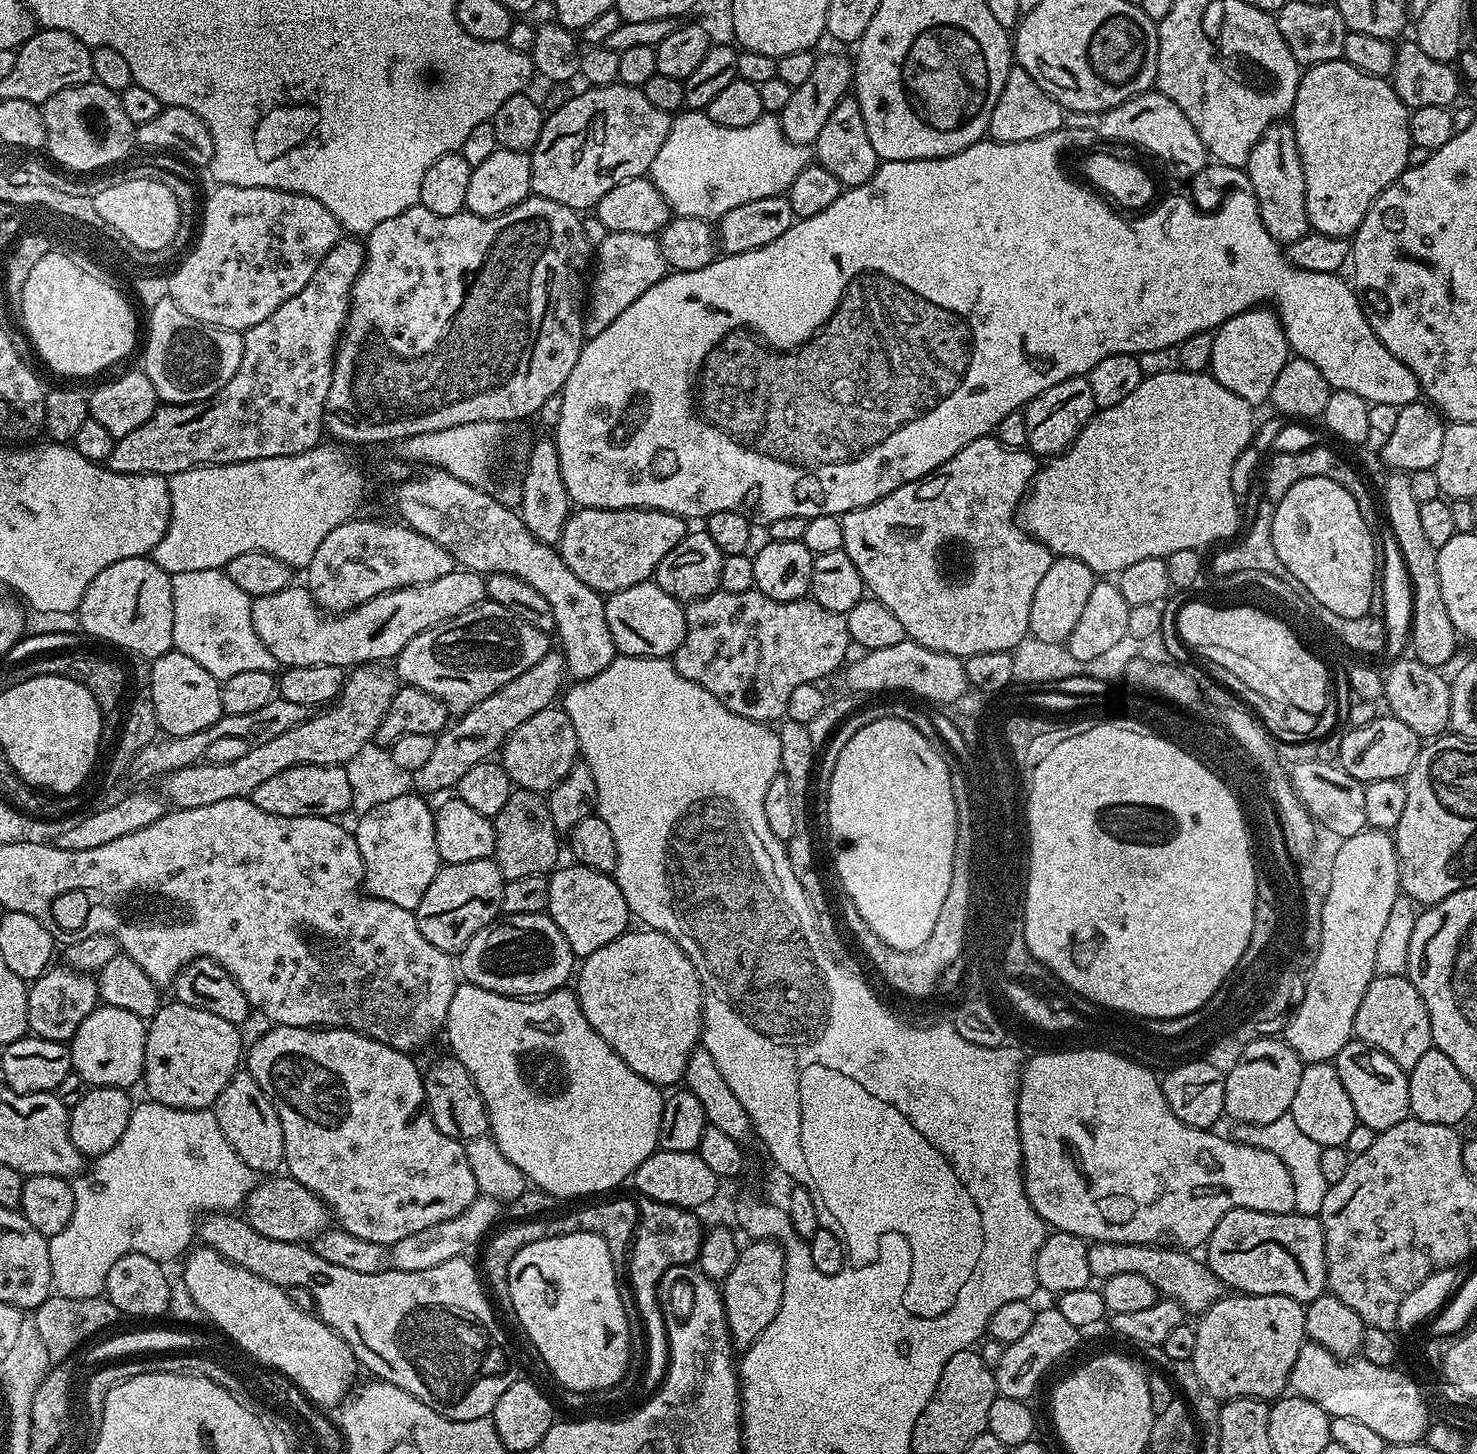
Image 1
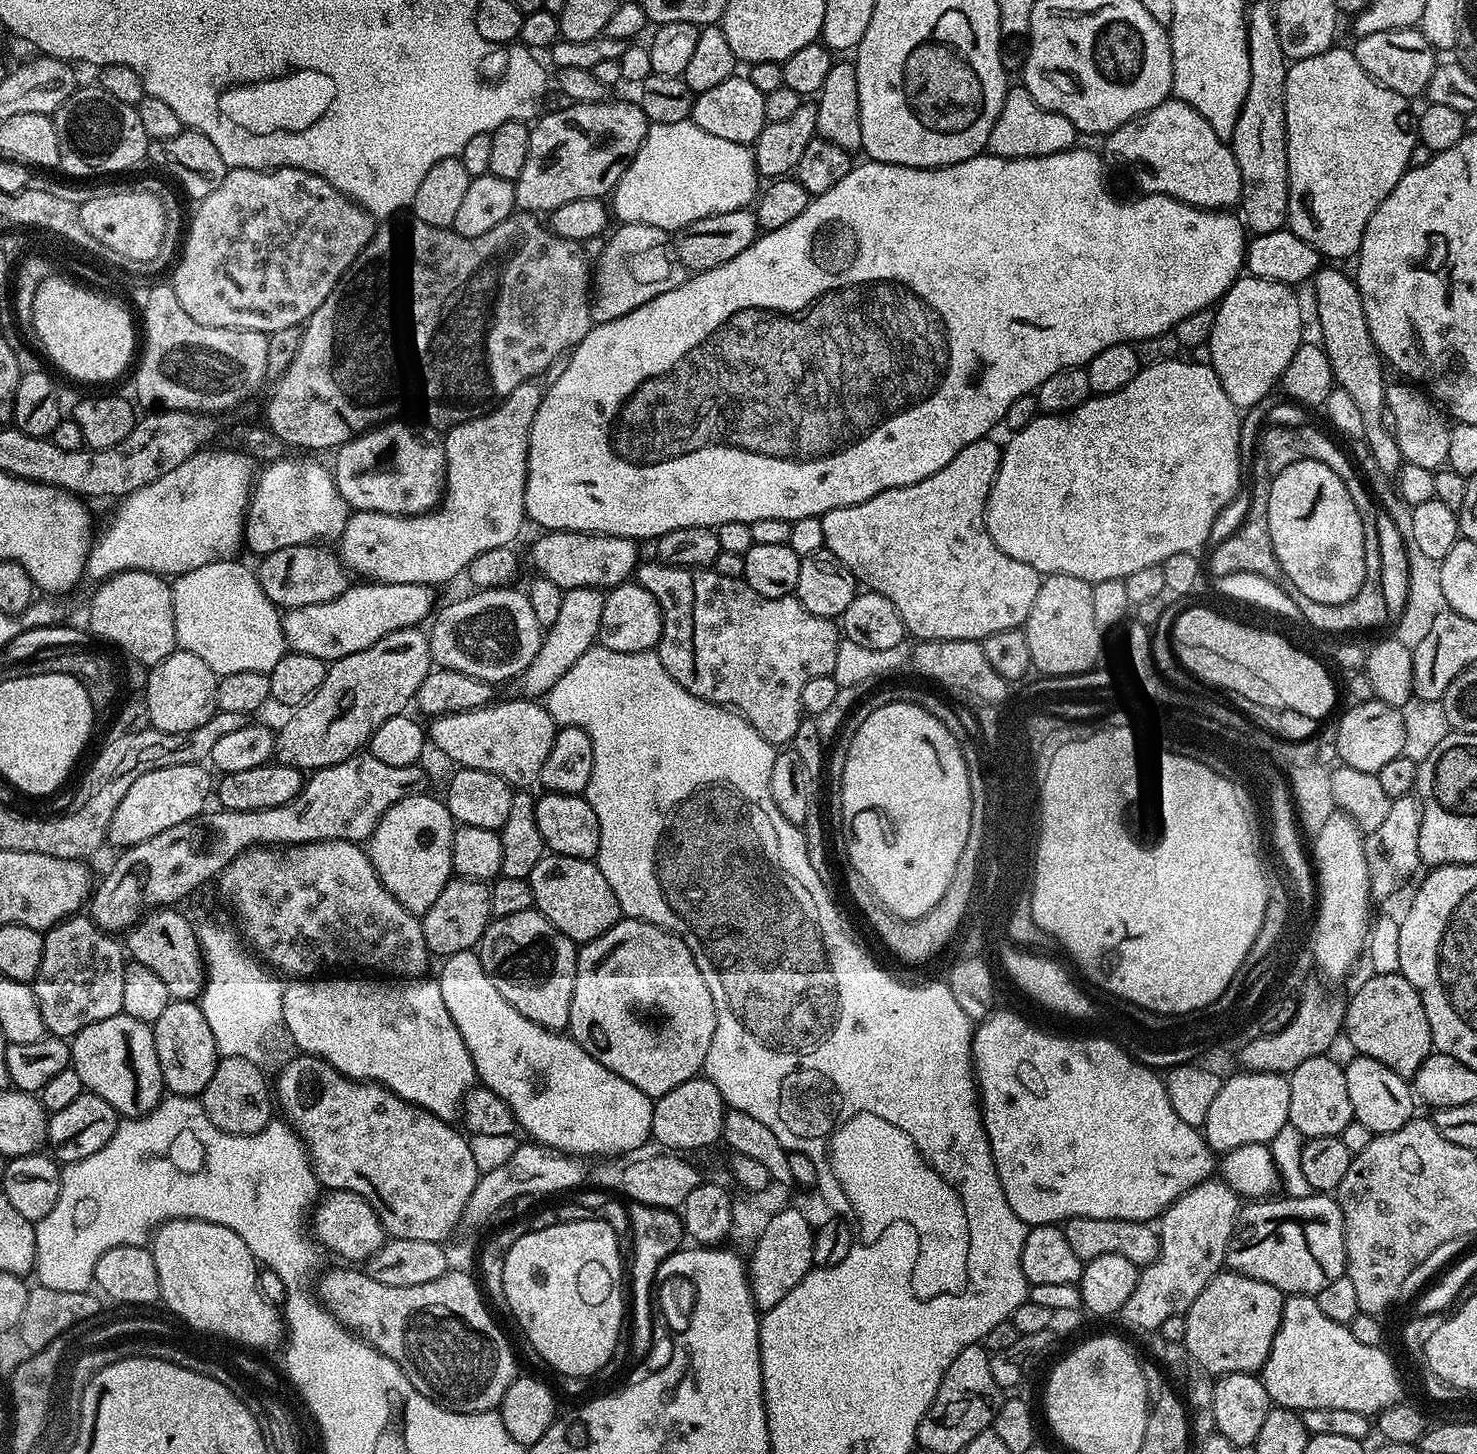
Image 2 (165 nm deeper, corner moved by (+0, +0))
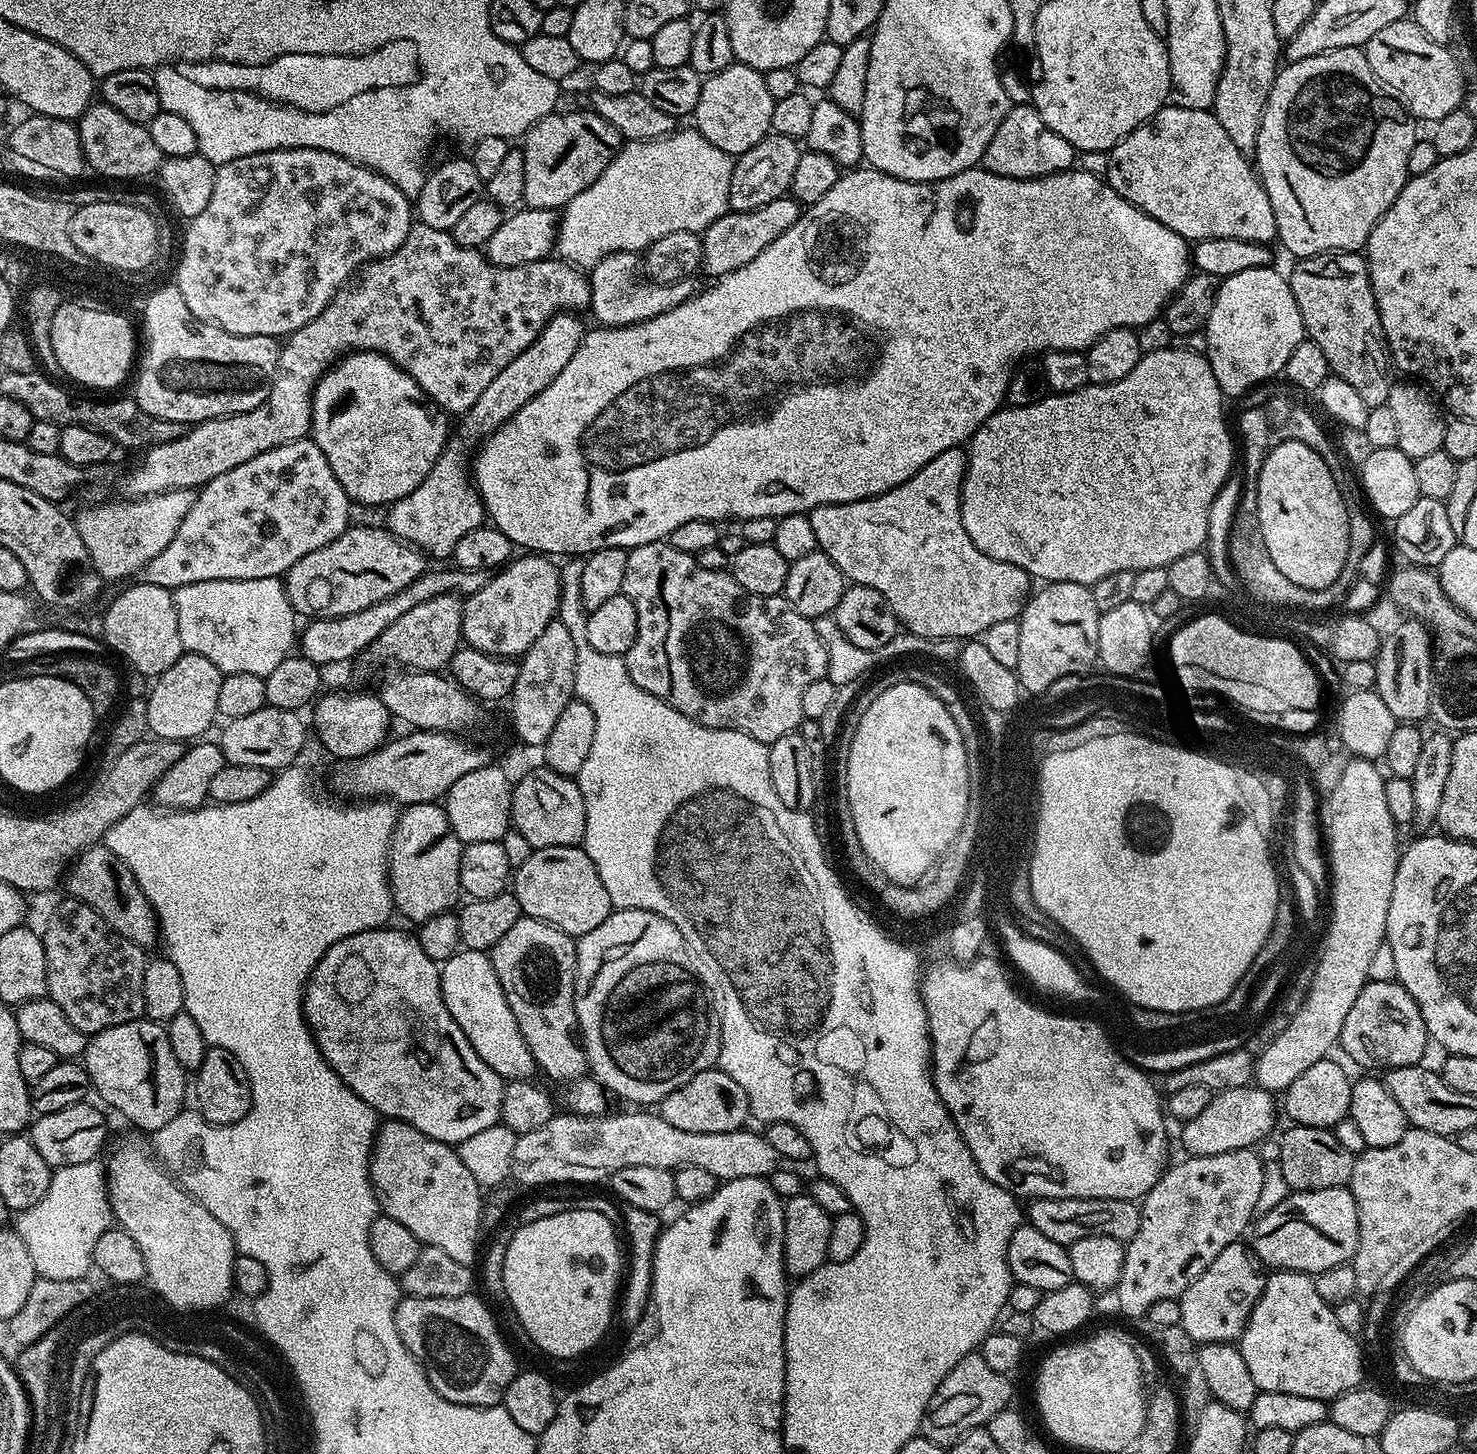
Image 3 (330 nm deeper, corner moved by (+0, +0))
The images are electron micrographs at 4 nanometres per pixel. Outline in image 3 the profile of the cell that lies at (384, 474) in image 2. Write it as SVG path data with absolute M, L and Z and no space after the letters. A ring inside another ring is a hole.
M350 352L341 356L316 382L316 388L312 392L310 439L322 450L322 454L326 454L326 462L330 462L330 470L334 470L334 478L338 478L338 482L342 482L342 490L346 490L349 501L356 503L357 500L360 504L391 506L396 500L406 498L406 494L410 494L410 490L418 487L426 478L426 474L430 474L434 462L444 453L444 445L450 439L450 431L448 432L447 426L444 425L443 418L445 419L424 395L418 382L414 382L414 378L410 378L410 374L402 371L388 357L381 355L380 352Z

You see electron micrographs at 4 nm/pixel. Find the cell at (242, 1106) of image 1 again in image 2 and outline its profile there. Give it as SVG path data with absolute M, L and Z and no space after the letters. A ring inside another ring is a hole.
M221 1055L214 1075L202 1093L202 1110L208 1115L213 1129L233 1132L236 1136L249 1136L261 1132L274 1119L274 1092L270 1080L264 1077L264 1071L261 1065L245 1056Z

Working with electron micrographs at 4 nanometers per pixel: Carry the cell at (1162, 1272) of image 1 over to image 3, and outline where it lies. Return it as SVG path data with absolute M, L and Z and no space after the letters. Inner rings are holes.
M1038 1198L1027 1205L1026 1220L1034 1226L1034 1230L1046 1234L1046 1238L1054 1238L1054 1242L1065 1246L1087 1236L1105 1236L1127 1242L1134 1238L1134 1234L1138 1234L1140 1204L1137 1201L1122 1198Z

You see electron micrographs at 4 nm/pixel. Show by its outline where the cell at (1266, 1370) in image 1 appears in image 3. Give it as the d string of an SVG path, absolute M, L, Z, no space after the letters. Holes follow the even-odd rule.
M1247 1243L1226 1246L1190 1286L1180 1295L1182 1318L1179 1325L1193 1339L1195 1345L1230 1344L1239 1341L1246 1322L1264 1289L1265 1273L1260 1273L1257 1261L1250 1255Z

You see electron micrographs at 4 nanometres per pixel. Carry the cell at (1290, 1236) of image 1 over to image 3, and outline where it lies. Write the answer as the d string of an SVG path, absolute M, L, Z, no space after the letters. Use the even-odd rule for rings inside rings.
M1347 1187L1292 1192L1272 1212L1263 1213L1255 1221L1250 1248L1255 1259L1261 1265L1269 1264L1269 1269L1307 1272L1315 1278L1322 1270L1351 1261L1358 1246L1359 1229L1358 1210Z

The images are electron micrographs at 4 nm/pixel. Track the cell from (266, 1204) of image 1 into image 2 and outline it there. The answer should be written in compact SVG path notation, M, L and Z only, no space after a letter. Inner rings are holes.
M332 1190L328 1197L321 1199L310 1212L310 1232L317 1244L323 1249L341 1256L341 1261L367 1262L382 1247L386 1239L384 1223L378 1218L374 1206L362 1198L362 1194Z

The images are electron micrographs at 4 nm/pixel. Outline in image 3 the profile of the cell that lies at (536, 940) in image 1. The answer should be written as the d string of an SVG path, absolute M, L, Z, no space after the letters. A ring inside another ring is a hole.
M521 918L492 947L490 955L494 974L498 974L498 982L535 1067L552 1080L581 1079L588 1072L588 1060L576 1033L576 940L545 920Z

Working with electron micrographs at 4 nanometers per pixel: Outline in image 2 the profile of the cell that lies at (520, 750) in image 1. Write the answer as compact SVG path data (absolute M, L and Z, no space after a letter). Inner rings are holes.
M532 698L519 699L498 700L484 708L437 716L427 725L427 739L431 747L433 744L442 755L449 756L453 765L498 774L498 778L513 786L535 785L542 762L546 762L546 754L554 746L558 725L543 703Z

